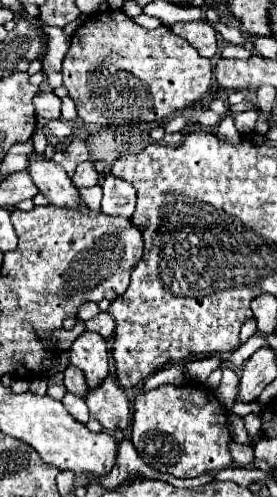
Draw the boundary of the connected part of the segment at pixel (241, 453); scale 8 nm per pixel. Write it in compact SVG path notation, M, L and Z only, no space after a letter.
M230 442L230 454L234 458L234 462L242 468L252 468L252 460L254 460L254 454L252 454L252 446L246 446L246 444L238 444L238 442Z

